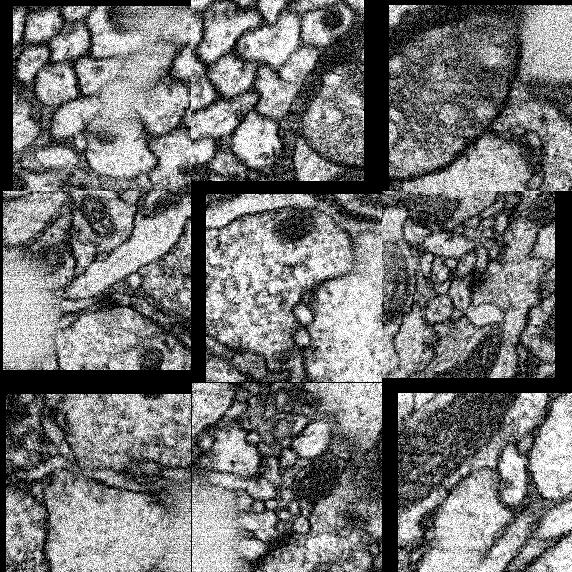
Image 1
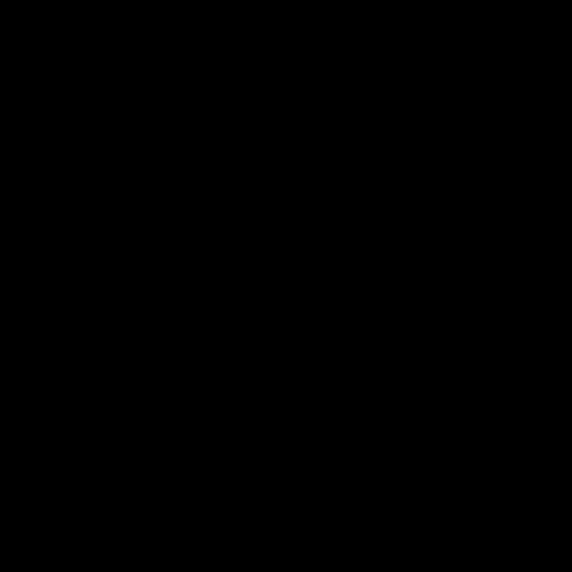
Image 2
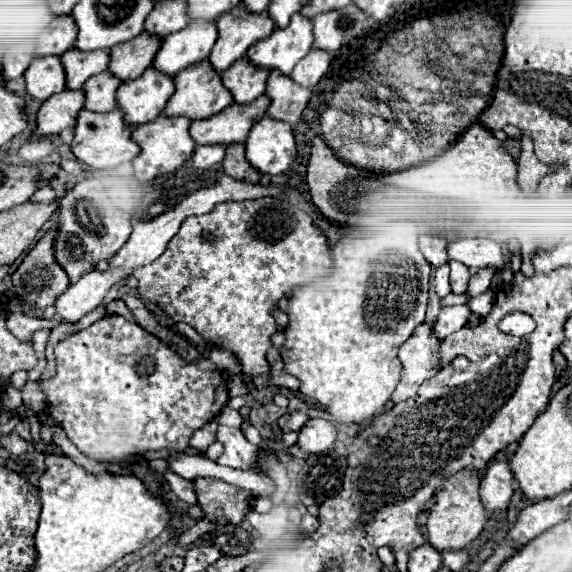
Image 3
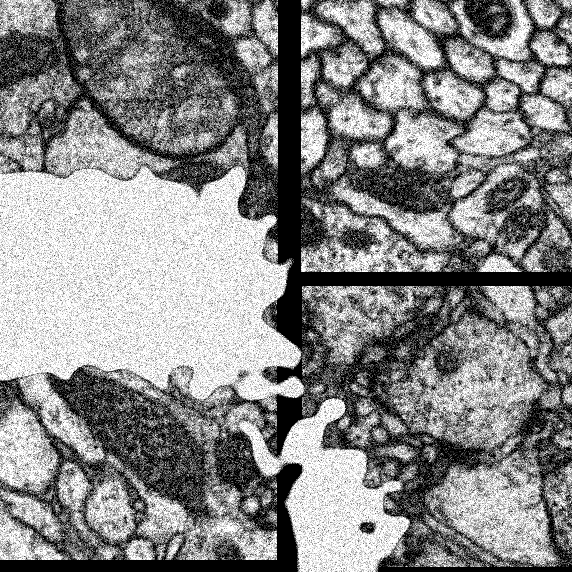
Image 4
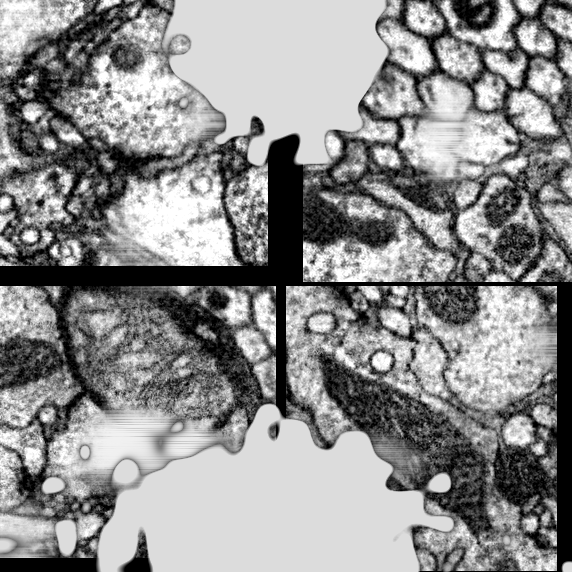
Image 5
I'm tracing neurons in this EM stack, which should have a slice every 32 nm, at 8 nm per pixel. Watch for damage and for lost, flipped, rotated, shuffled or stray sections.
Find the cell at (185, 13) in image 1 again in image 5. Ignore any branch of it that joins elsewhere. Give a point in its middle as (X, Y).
(421, 18)

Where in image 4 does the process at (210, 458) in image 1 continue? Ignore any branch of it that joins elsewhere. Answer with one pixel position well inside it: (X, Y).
(359, 434)

